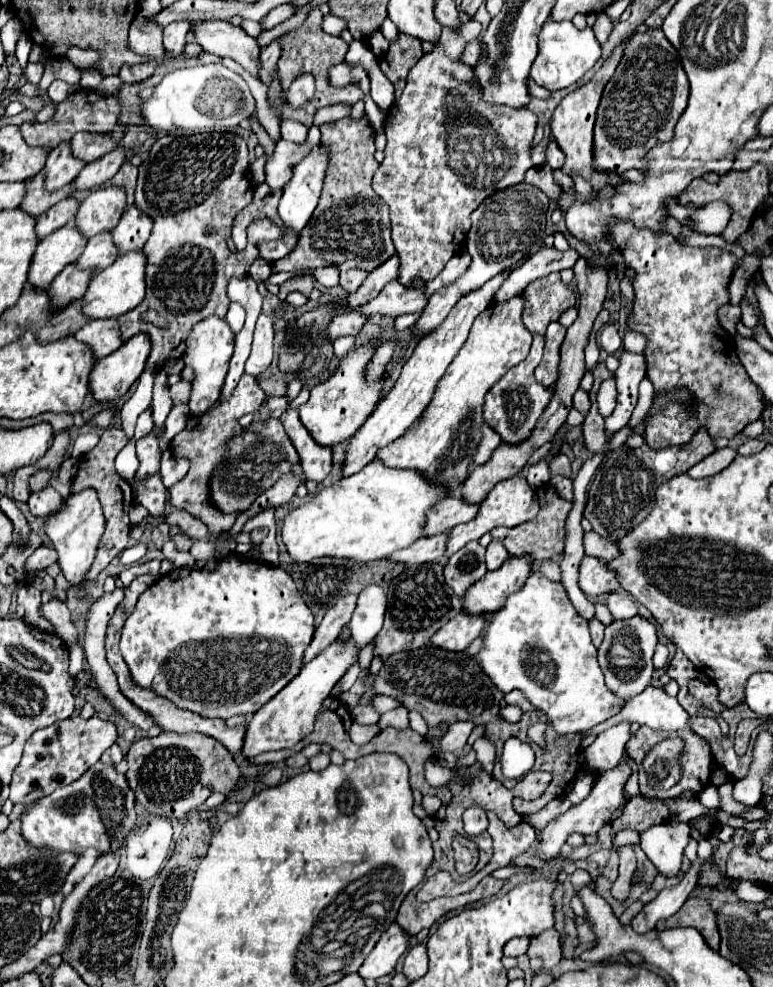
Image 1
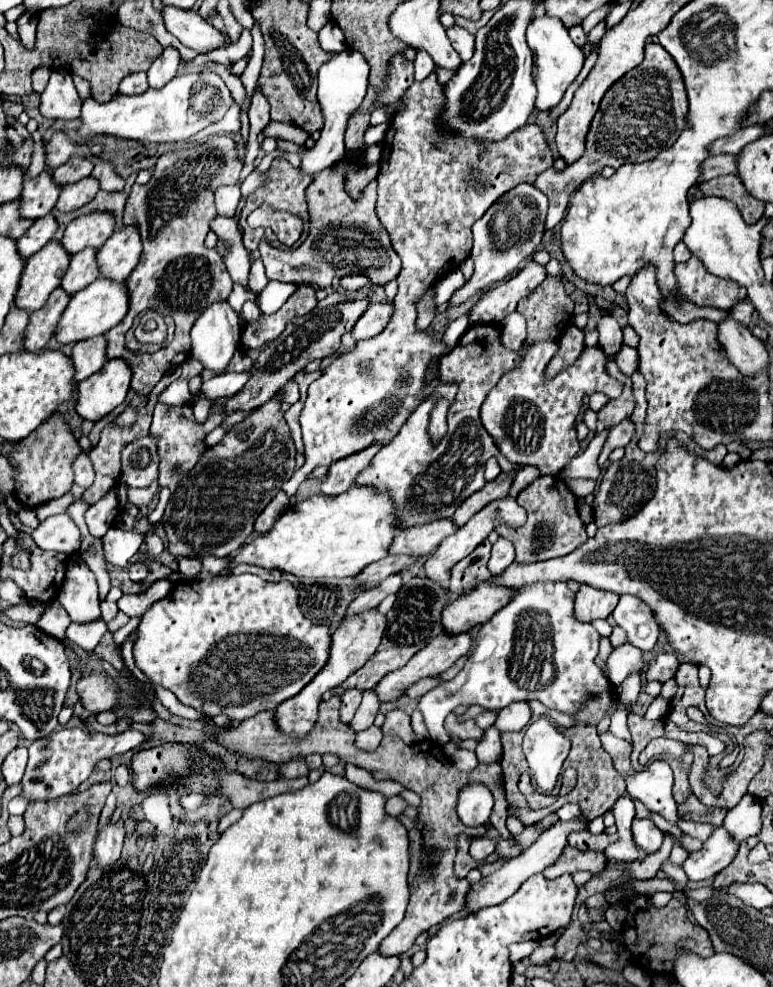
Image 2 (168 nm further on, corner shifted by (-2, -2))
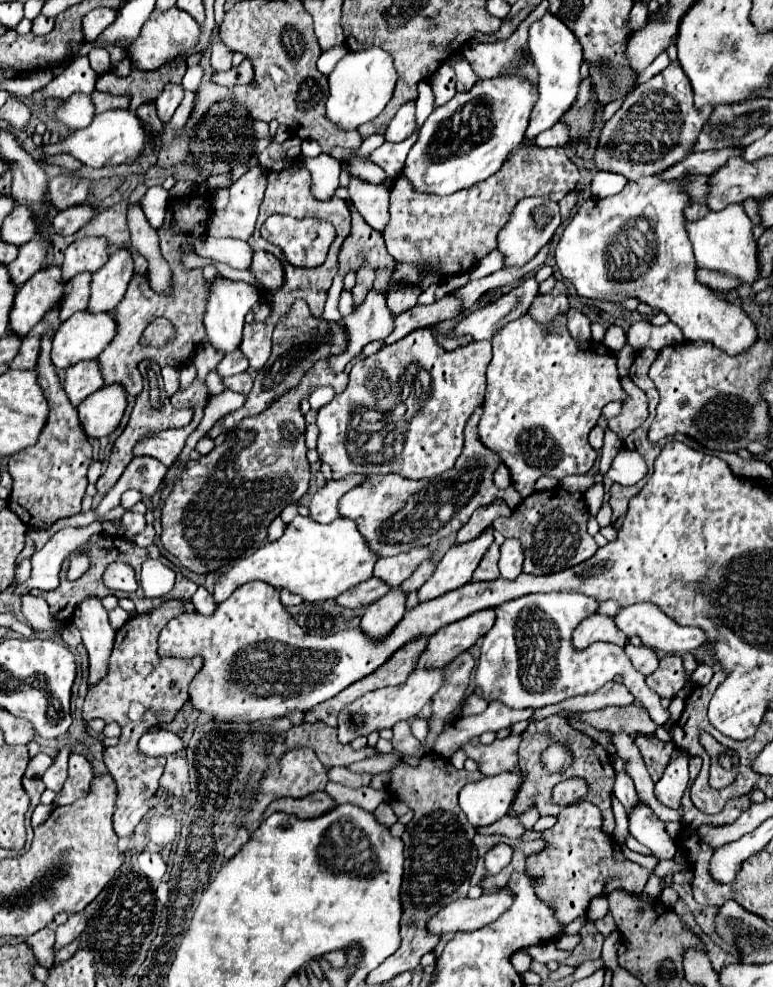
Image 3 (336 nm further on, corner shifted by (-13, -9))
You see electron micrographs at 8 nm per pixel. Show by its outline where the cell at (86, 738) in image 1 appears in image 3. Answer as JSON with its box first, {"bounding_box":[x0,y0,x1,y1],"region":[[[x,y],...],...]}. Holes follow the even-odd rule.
{"bounding_box":[139,729,183,757],"region":[[[167,729],[155,731],[155,733],[145,733],[139,741],[141,753],[149,757],[161,757],[161,755],[173,755],[183,749],[183,739]]]}

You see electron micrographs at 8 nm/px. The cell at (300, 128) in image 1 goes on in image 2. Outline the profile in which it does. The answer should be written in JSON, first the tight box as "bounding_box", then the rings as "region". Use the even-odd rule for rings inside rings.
{"bounding_box":[298,50,370,178],"region":[[[342,50],[332,60],[322,64],[318,72],[318,102],[324,112],[324,128],[320,138],[314,142],[314,146],[306,146],[306,144],[298,146],[298,154],[302,160],[300,172],[304,172],[306,176],[316,178],[322,170],[330,168],[346,154],[346,146],[344,146],[346,122],[348,122],[348,116],[362,104],[366,96],[368,74],[370,74],[368,62],[360,52],[352,52],[352,50]]]}

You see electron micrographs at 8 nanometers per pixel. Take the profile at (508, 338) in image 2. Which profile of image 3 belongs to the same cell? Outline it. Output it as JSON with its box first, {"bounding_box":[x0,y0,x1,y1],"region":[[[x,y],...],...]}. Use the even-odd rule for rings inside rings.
{"bounding_box":[477,315,627,499],"region":[[[523,315],[507,323],[495,339],[491,339],[491,345],[493,359],[487,367],[487,393],[477,425],[477,439],[499,455],[511,473],[511,485],[523,499],[535,493],[535,481],[543,475],[555,479],[585,475],[597,457],[597,451],[587,441],[589,431],[597,425],[601,409],[609,401],[625,401],[627,397],[619,383],[615,355],[601,343],[577,343],[567,331],[565,315],[555,319],[555,323],[547,323],[547,327]]]}

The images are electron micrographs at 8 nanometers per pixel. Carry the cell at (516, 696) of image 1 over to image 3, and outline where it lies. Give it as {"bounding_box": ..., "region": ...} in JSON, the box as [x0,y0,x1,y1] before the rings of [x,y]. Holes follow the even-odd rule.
{"bounding_box":[577,705,657,735],"region":[[[641,705],[605,707],[593,713],[579,713],[577,717],[601,731],[625,731],[627,735],[655,733],[657,729],[657,725],[649,719],[647,711]]]}

